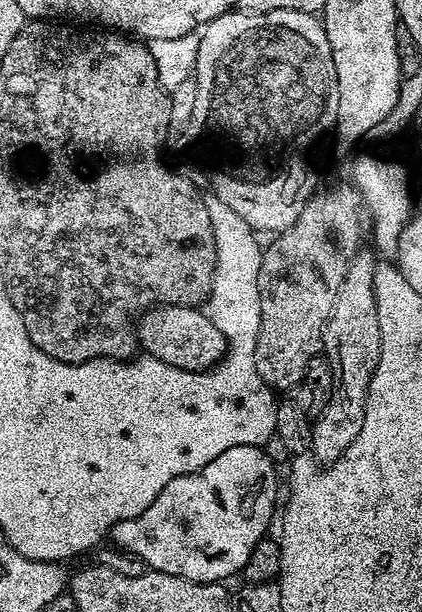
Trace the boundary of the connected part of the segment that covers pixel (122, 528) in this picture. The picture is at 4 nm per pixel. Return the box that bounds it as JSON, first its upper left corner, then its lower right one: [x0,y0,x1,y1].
[110,446,276,582]

